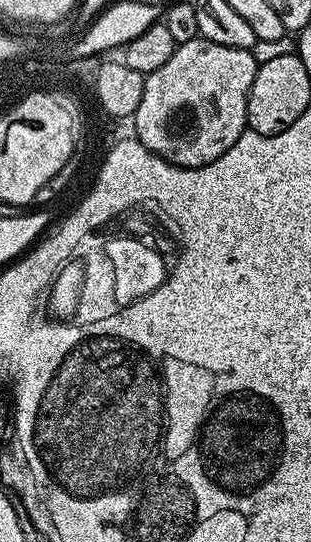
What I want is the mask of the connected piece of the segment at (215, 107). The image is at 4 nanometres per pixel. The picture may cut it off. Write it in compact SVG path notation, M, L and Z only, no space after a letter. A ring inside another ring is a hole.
M202 37L178 44L173 57L145 78L145 93L133 116L134 138L178 167L217 161L247 127L247 102L256 66L248 49L217 45Z

